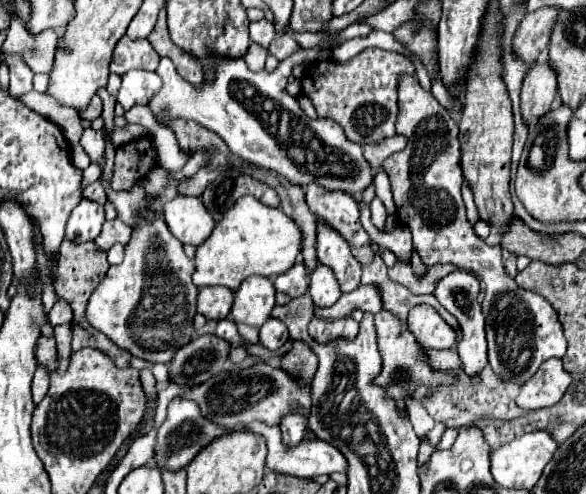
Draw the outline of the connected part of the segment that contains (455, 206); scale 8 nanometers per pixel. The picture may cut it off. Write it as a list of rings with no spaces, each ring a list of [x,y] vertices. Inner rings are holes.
[[[414,73],[398,77],[398,107],[396,133],[404,135],[408,145],[382,163],[382,169],[390,177],[398,225],[406,225],[410,229],[414,251],[420,255],[424,265],[432,267],[450,263],[476,273],[478,279],[484,281],[488,363],[502,381],[524,385],[546,359],[564,357],[566,339],[562,335],[560,321],[544,297],[524,291],[506,273],[500,255],[502,247],[486,245],[476,237],[468,223],[460,195],[464,177],[460,169],[458,123],[452,119],[450,111],[444,109],[430,91],[422,89]]]

